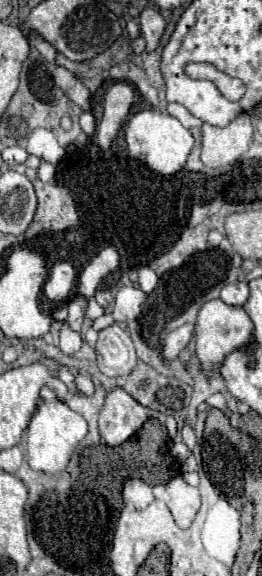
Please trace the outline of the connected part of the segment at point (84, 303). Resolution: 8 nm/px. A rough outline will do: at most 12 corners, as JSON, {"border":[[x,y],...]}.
{"border":[[76,295],[68,303],[68,325],[80,331],[88,299]]}

